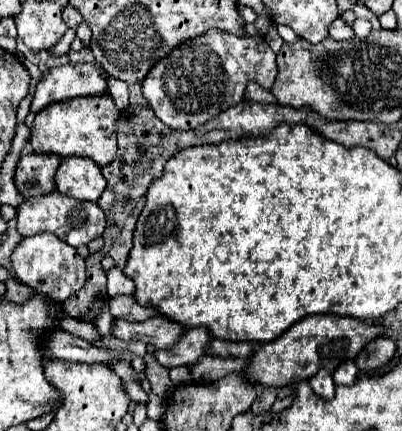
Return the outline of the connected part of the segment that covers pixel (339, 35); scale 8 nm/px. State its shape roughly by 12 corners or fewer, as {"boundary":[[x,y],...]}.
{"boundary":[[341,17],[331,23],[329,35],[333,39],[351,39],[351,25]]}

